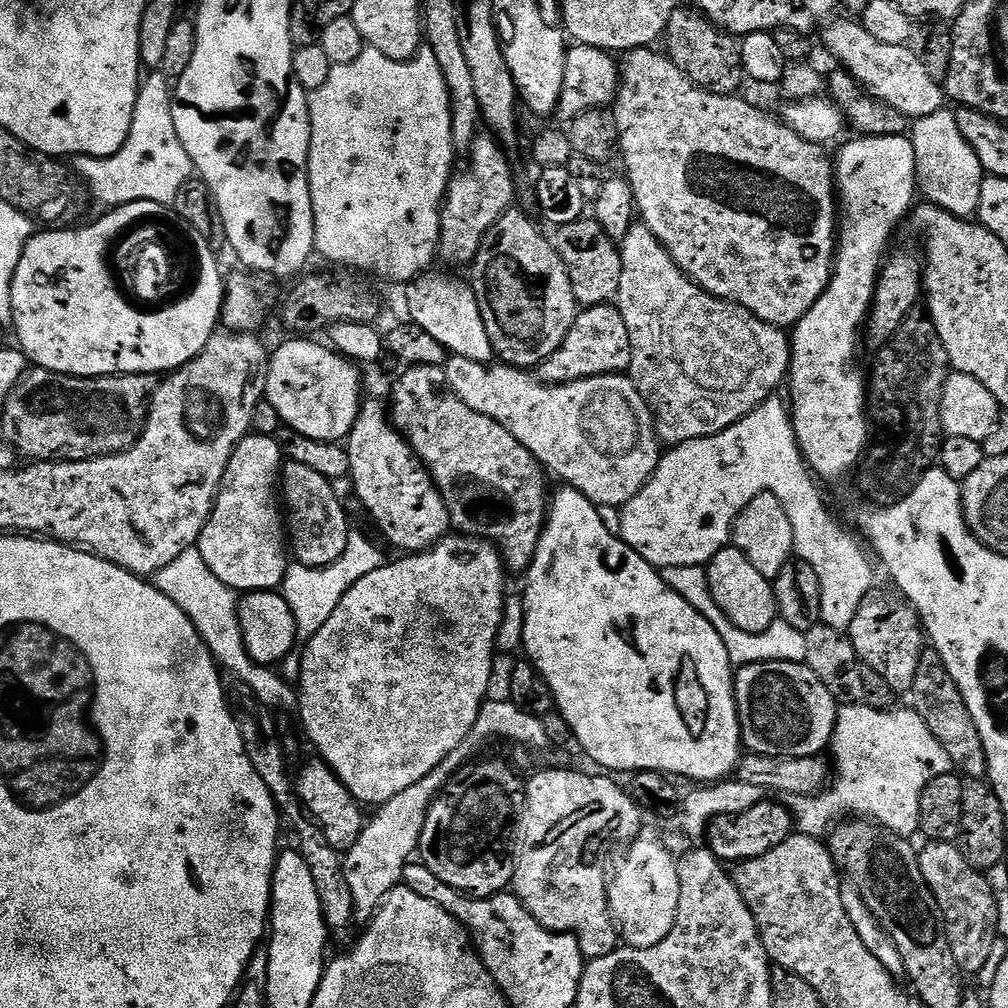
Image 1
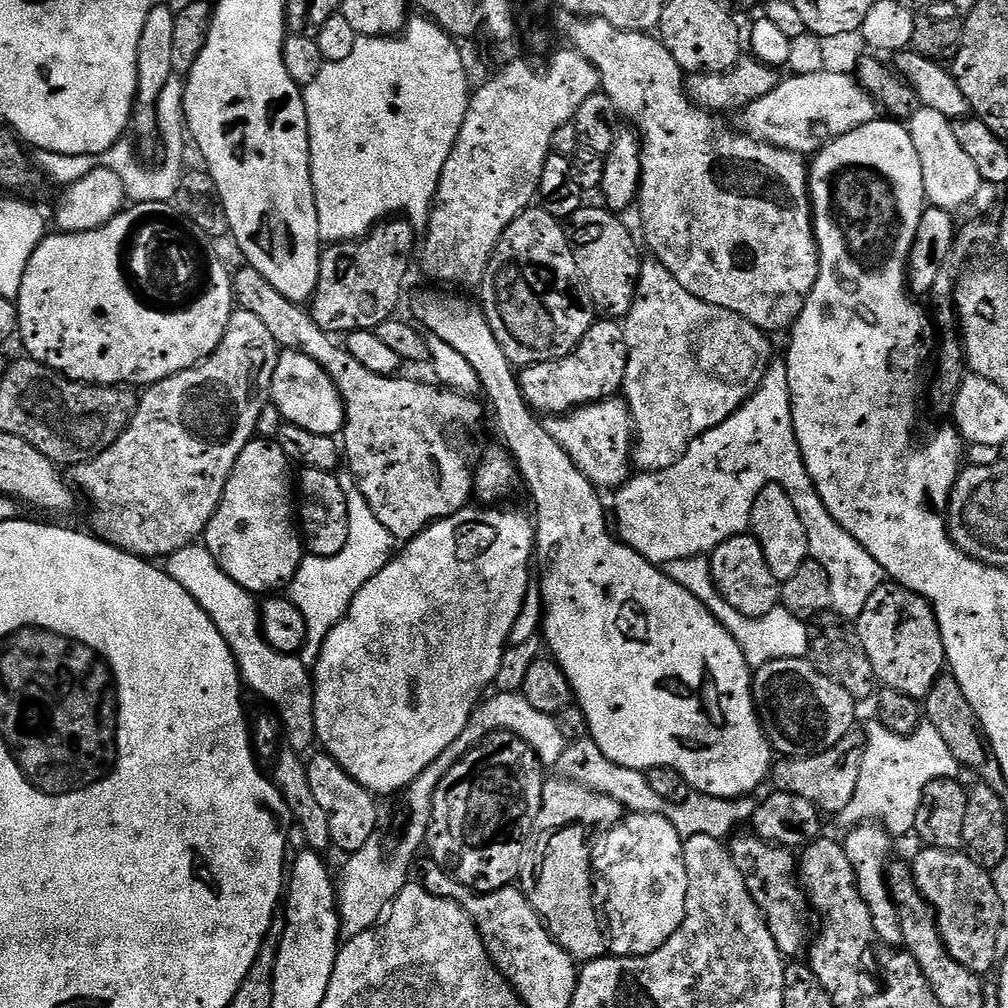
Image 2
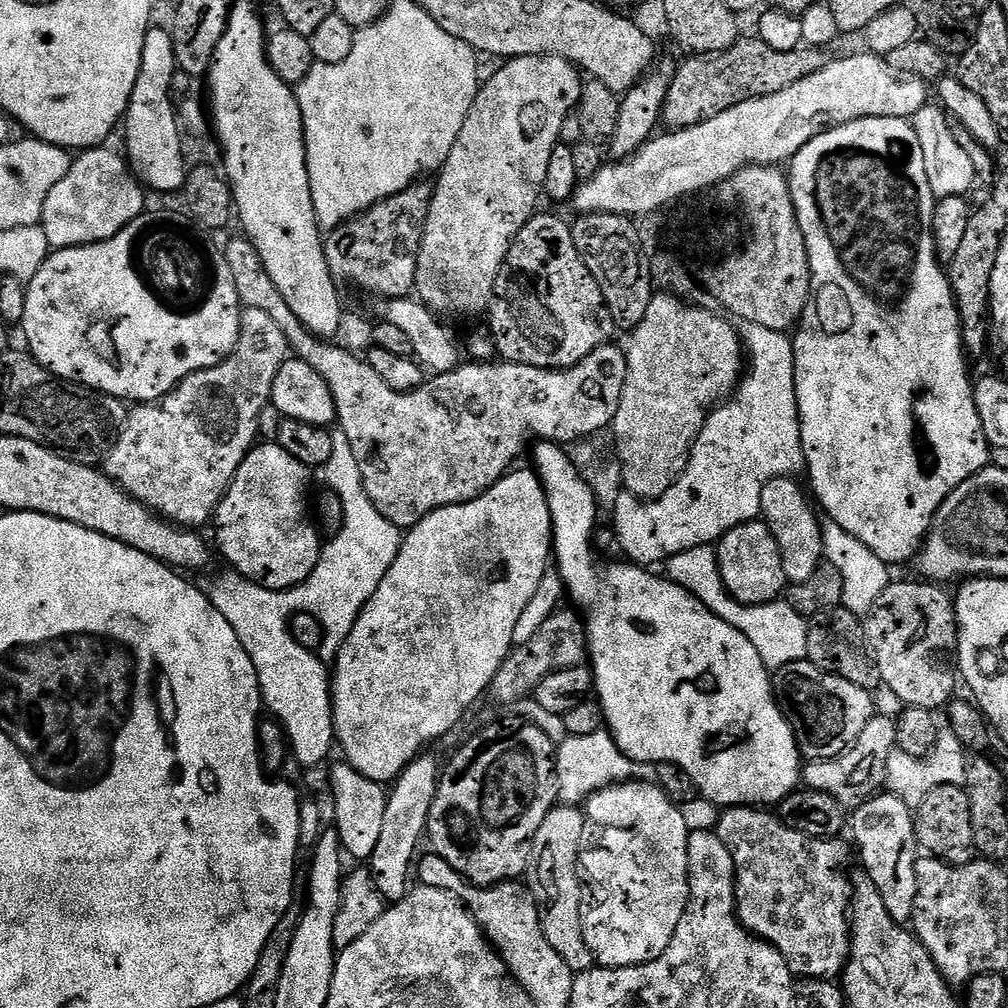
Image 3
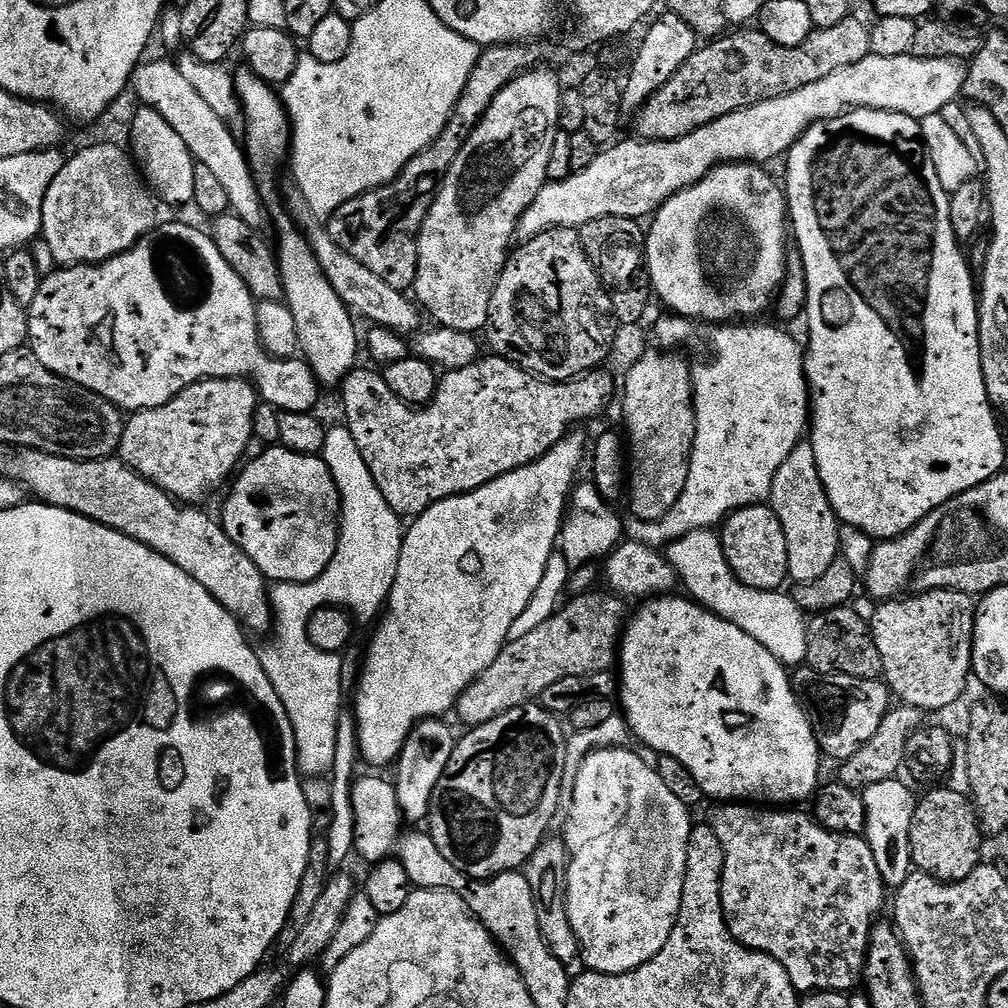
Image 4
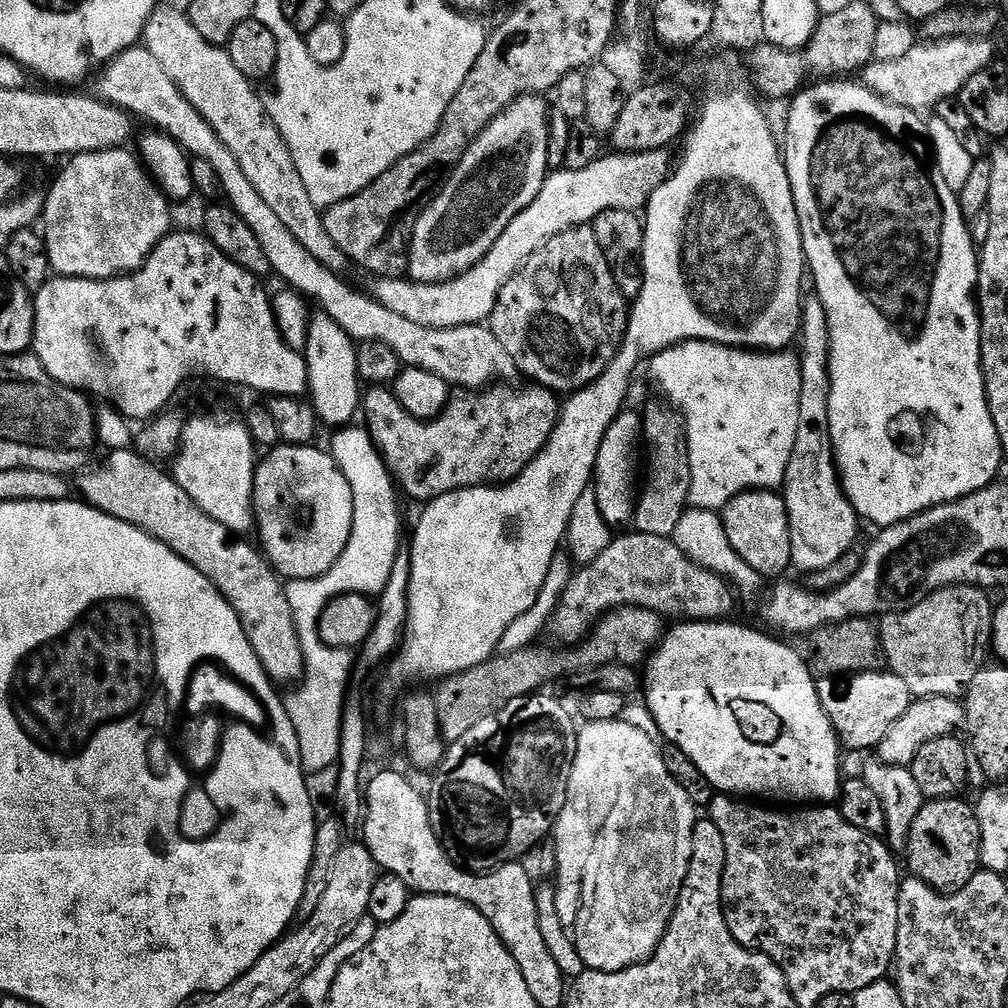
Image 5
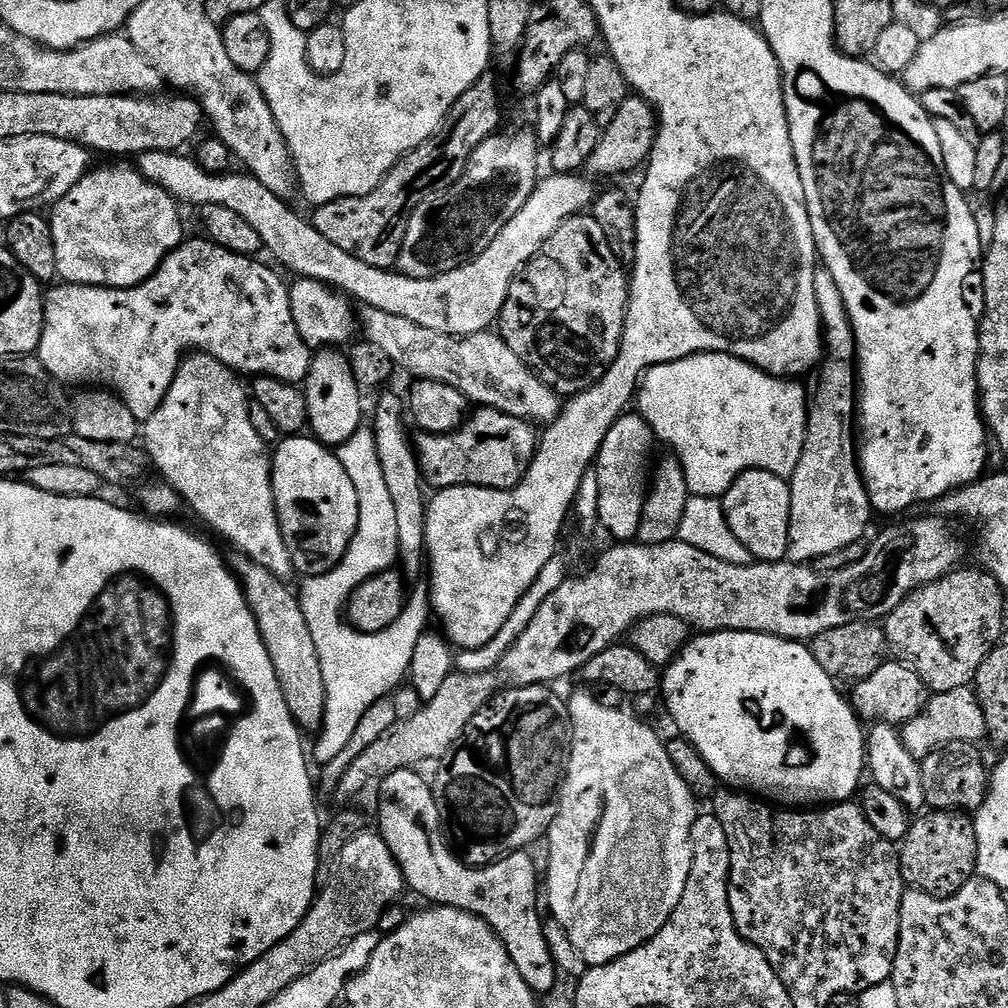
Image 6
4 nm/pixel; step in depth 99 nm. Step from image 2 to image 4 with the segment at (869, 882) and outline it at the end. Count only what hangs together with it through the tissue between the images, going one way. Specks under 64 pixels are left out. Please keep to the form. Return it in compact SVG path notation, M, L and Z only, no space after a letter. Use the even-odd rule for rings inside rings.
M893 778L886 782L874 782L874 786L863 789L862 795L866 806L863 837L870 850L874 850L874 862L878 862L878 874L882 874L885 885L892 890L898 889L914 871L910 850L910 822L914 818L917 793L912 793L900 778Z

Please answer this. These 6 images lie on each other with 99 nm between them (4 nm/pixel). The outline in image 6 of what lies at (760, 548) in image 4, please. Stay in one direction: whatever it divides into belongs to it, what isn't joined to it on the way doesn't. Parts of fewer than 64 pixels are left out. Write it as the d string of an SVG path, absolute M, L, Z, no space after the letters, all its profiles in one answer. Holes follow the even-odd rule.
M750 470L741 474L722 498L726 522L734 538L750 550L753 561L779 564L787 557L791 497L792 485L785 477L766 470Z

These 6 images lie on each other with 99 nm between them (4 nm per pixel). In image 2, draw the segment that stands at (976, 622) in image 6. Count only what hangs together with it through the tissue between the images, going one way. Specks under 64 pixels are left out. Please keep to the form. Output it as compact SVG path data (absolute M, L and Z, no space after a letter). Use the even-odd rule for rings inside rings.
M882 582L878 590L870 594L870 602L866 602L866 610L862 610L860 617L854 621L854 627L858 638L862 638L862 647L870 658L870 666L874 666L877 681L885 689L906 694L917 702L930 694L934 682L945 671L946 661L942 634L929 600L898 583Z

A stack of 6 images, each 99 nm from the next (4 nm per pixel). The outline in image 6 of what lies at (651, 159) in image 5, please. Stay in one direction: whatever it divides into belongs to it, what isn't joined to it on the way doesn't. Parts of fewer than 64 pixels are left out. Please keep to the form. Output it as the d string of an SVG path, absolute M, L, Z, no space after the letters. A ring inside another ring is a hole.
M145 152L139 157L138 171L149 183L156 184L168 192L181 205L196 204L197 209L202 209L213 204L214 206L224 206L226 210L232 210L238 218L242 218L242 222L246 222L250 226L250 230L254 230L254 234L258 234L261 245L266 249L266 252L268 248L269 254L277 260L275 263L281 269L289 268L294 274L293 277L317 280L322 285L339 290L345 297L351 298L350 296L353 296L354 299L361 300L359 302L361 305L386 310L386 314L406 318L406 322L412 322L414 326L437 332L442 336L455 336L457 338L489 331L499 321L500 311L517 274L528 265L533 256L538 254L538 250L542 250L542 246L556 233L558 226L565 224L571 216L583 213L594 200L594 191L592 192L591 186L587 184L589 181L583 175L549 175L549 180L541 179L537 183L530 198L522 206L522 210L518 210L518 214L514 214L514 218L510 218L510 222L506 222L506 226L502 226L502 230L498 230L498 238L494 238L494 242L490 242L490 246L486 246L486 250L482 250L482 254L478 254L476 260L462 265L458 270L450 270L446 274L436 276L432 280L415 280L409 276L400 275L399 271L396 270L371 268L361 260L346 254L344 250L338 250L338 246L334 246L332 242L326 242L326 238L322 238L322 234L318 234L318 230L313 228L305 217L303 220L298 213L291 212L284 205L287 203L281 197L266 190L266 186L262 186L262 182L255 180L250 174L211 176L206 174L206 170L200 168L195 159L188 157L187 160L186 157L180 155L184 154Z

